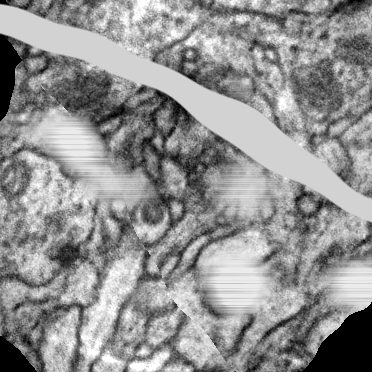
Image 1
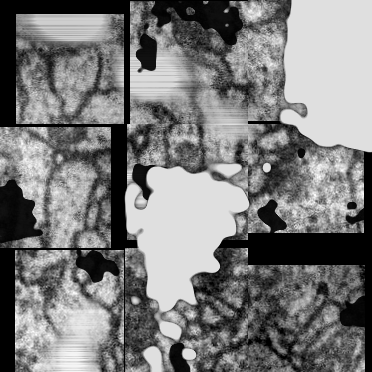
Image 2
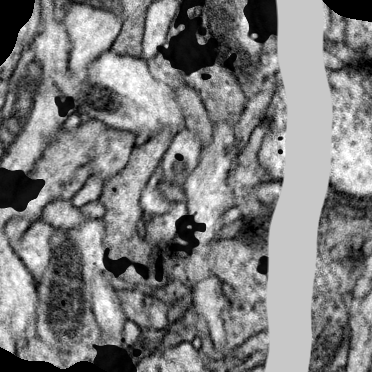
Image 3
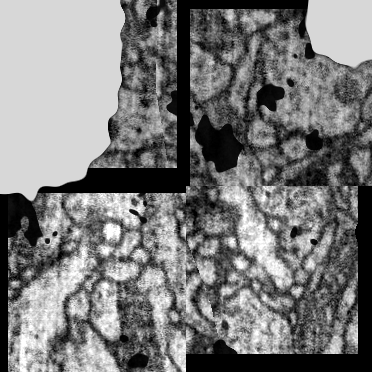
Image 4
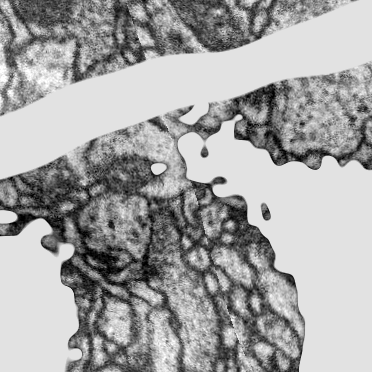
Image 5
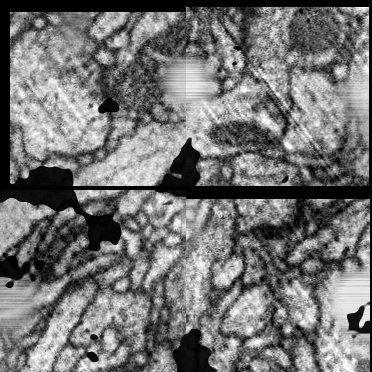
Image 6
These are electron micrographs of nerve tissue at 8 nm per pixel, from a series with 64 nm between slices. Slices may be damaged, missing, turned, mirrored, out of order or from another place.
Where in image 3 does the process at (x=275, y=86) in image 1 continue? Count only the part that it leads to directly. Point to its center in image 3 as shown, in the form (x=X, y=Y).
(x=132, y=302)

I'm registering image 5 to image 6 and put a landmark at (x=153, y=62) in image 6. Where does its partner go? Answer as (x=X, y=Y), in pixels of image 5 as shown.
(x=218, y=21)

